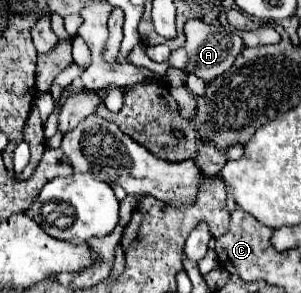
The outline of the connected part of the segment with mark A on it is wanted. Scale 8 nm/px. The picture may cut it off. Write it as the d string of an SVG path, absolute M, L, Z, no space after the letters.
M191 19L185 23L185 51L187 51L187 69L169 69L167 71L167 79L173 87L177 85L185 85L187 83L187 73L195 73L199 79L203 79L205 83L215 81L219 75L223 75L227 69L231 69L231 65L235 63L235 57L241 53L243 49L243 41L237 33L205 33L205 27L195 25L195 21L199 19Z

